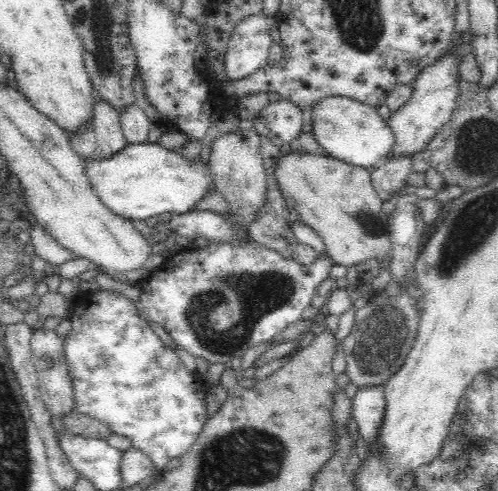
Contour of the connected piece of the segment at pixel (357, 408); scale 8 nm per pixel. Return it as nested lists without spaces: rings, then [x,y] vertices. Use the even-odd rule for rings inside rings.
[[[360,386],[353,396],[351,415],[369,446],[376,448],[376,432],[385,414],[384,386]]]

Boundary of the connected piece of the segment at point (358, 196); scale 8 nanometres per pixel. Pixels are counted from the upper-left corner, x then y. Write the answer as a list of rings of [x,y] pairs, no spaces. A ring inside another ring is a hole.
[[[292,150],[286,155],[281,154],[278,159],[278,164],[275,168],[276,180],[278,181],[281,193],[288,203],[290,209],[295,208],[299,213],[299,221],[313,228],[316,232],[316,237],[320,238],[323,242],[325,252],[330,255],[330,258],[334,261],[334,265],[342,265],[346,268],[361,264],[365,260],[376,259],[380,263],[381,267],[389,264],[391,256],[391,245],[390,233],[389,233],[389,216],[382,210],[383,200],[378,196],[371,181],[371,172],[368,172],[367,168],[360,166],[354,166],[344,161],[332,158],[324,155],[313,155],[310,153],[294,153]]]

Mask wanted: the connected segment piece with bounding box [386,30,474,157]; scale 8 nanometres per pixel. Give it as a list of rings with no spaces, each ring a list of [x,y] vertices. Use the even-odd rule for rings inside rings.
[[[469,30],[460,34],[458,42],[452,48],[448,47],[442,56],[438,56],[433,64],[424,68],[418,77],[410,83],[412,94],[408,102],[386,119],[388,126],[395,134],[392,156],[414,156],[416,154],[419,157],[422,150],[426,148],[428,141],[432,140],[432,136],[436,136],[436,132],[452,118],[452,113],[457,105],[461,80],[459,60],[466,53],[474,55]]]

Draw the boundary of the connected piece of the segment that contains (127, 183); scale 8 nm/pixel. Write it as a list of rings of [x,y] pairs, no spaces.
[[[136,143],[104,158],[83,158],[84,173],[92,191],[108,210],[125,219],[145,220],[150,216],[184,214],[202,198],[213,184],[210,167],[201,159],[190,161],[179,150],[168,150],[158,143]]]

